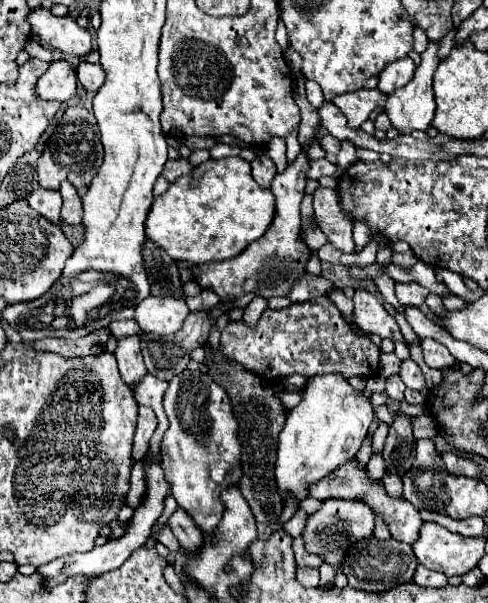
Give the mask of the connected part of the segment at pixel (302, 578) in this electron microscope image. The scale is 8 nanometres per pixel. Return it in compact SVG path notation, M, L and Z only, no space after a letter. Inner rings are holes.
M296 568L296 580L302 586L320 586L320 572L318 568Z

